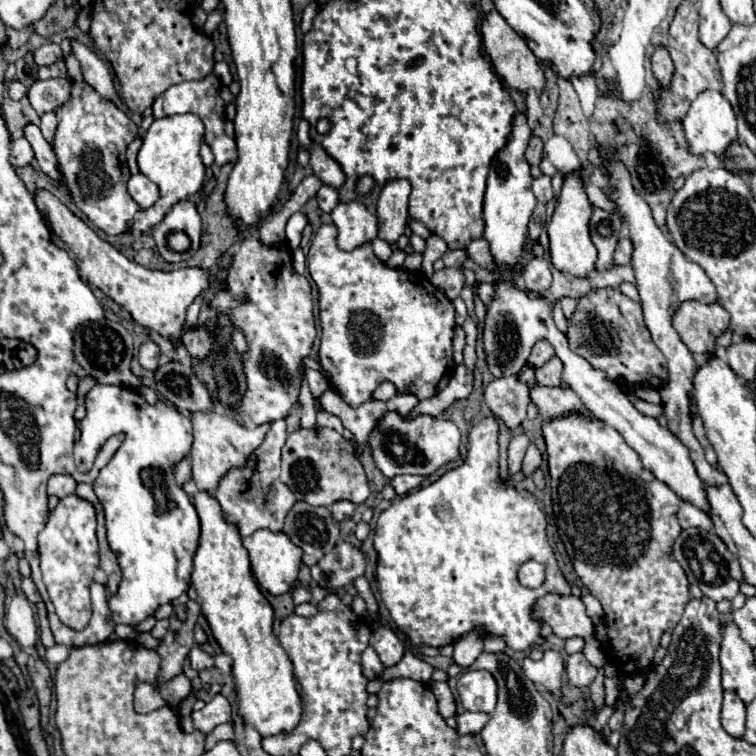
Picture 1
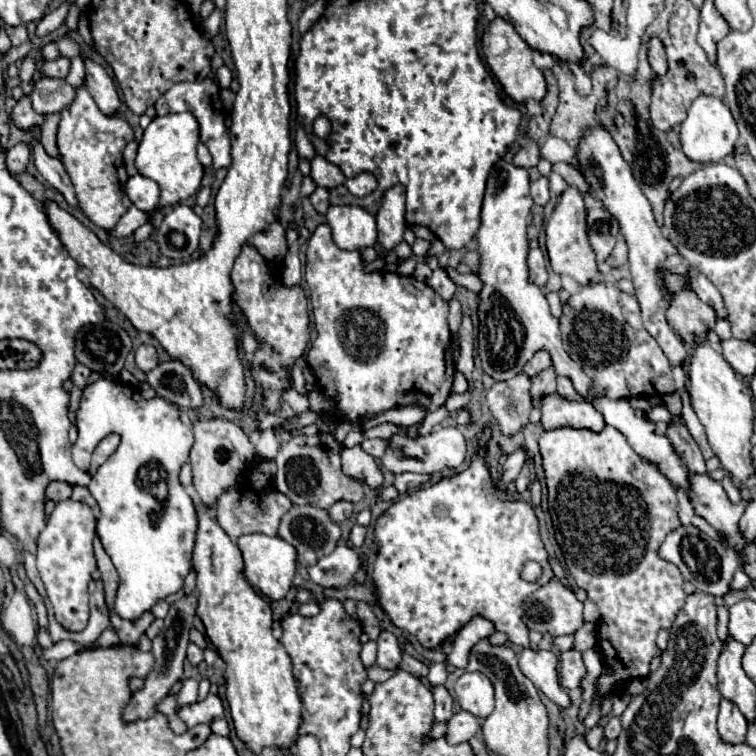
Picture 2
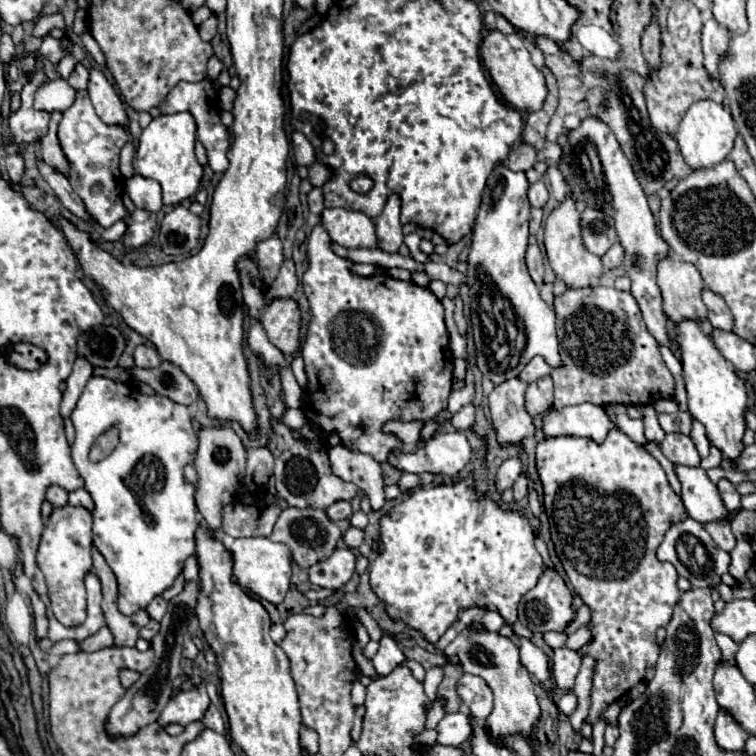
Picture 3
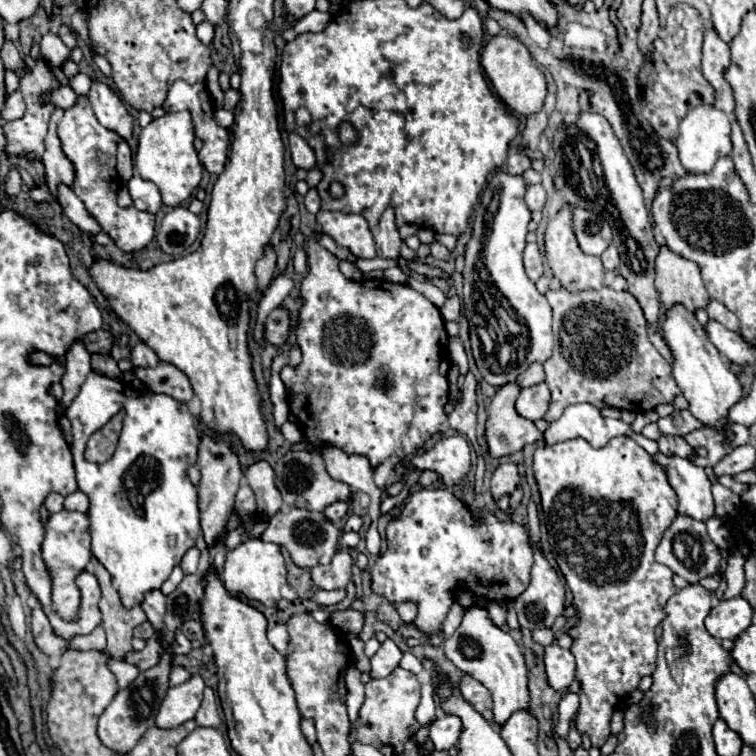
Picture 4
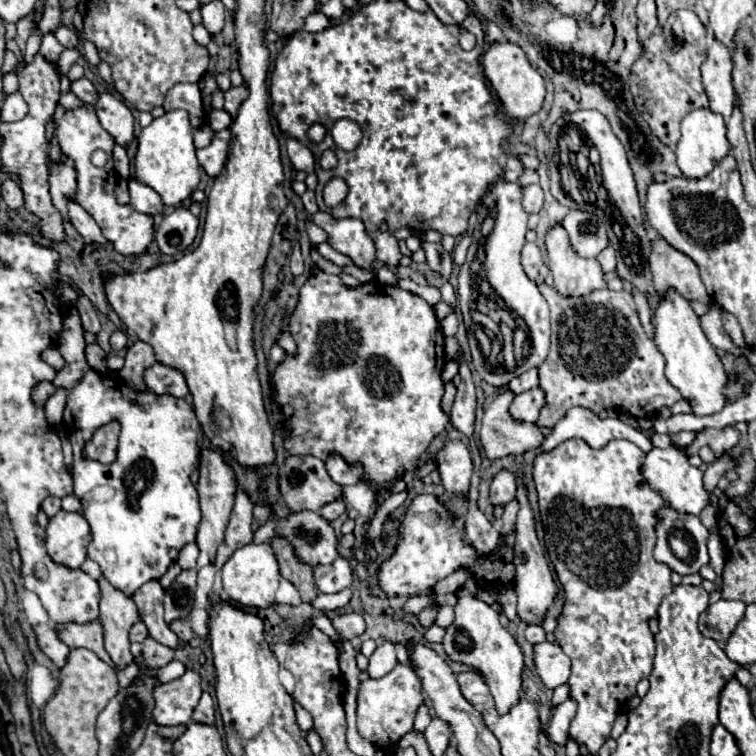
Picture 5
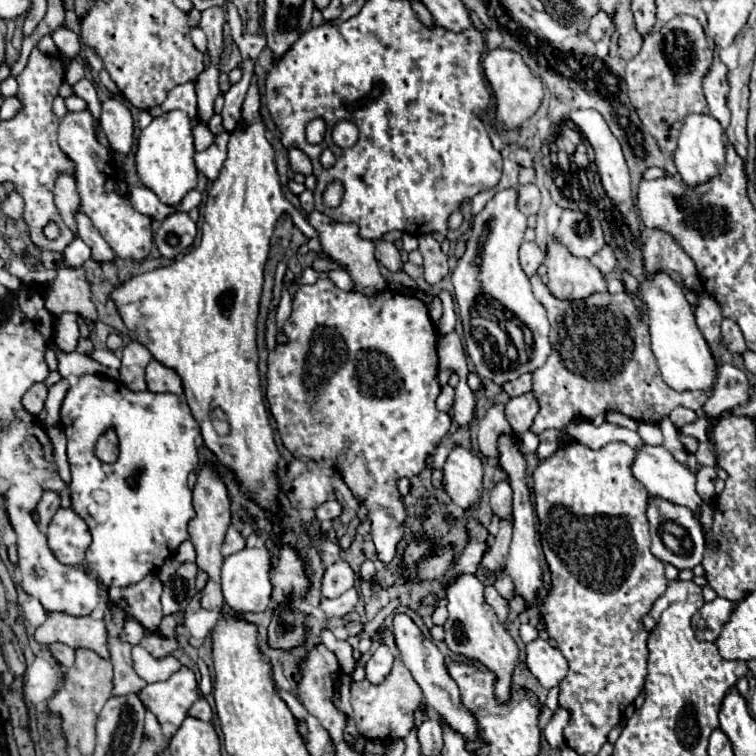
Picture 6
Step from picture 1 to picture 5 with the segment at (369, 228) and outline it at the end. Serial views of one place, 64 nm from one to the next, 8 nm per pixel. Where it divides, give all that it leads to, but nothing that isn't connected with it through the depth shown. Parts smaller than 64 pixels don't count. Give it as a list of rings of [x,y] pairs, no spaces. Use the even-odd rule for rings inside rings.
[[[316,212],[312,216],[312,222],[328,234],[328,244],[336,252],[348,256],[356,268],[364,272],[374,270],[372,264],[376,260],[374,256],[376,248],[372,238],[364,232],[362,220],[352,220],[352,218],[338,220],[328,212]]]

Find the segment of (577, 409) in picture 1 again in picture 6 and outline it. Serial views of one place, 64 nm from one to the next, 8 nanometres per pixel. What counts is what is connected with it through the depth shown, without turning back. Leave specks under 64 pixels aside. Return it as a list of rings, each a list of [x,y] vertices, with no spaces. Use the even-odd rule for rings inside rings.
[[[572,420],[572,424],[564,426],[564,430],[568,434],[572,434],[580,444],[584,444],[592,450],[598,450],[610,442],[624,442],[632,448],[640,448],[640,444],[644,444],[640,440],[640,436],[636,436],[634,430],[612,426],[608,422],[604,422],[602,426],[594,426],[588,420]],[[542,442],[542,444],[538,446],[538,450],[536,450],[538,460],[546,460],[548,456],[552,456],[552,454],[556,452],[559,446],[560,442]]]

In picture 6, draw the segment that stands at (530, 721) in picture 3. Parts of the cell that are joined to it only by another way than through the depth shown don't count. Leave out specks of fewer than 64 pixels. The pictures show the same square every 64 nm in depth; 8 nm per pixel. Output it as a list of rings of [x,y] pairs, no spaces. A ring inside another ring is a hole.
[[[462,574],[454,578],[452,584],[444,590],[446,594],[446,608],[448,608],[448,620],[444,624],[444,642],[448,648],[456,654],[466,656],[468,660],[484,664],[488,670],[492,670],[498,678],[496,682],[496,696],[498,700],[508,700],[510,686],[512,686],[512,670],[518,662],[518,648],[516,642],[510,638],[506,628],[498,622],[494,610],[484,600],[484,584],[470,574]]]

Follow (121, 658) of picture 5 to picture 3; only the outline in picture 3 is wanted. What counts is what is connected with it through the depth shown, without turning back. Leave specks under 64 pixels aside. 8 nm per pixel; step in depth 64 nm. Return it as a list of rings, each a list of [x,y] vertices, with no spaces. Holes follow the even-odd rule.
[[[92,550],[92,572],[100,578],[102,582],[102,612],[106,618],[106,626],[110,628],[112,636],[114,636],[114,646],[134,646],[138,640],[138,630],[148,624],[150,616],[146,610],[138,610],[130,616],[122,614],[116,606],[116,576],[112,574],[112,570],[108,568],[106,560],[100,556],[100,552]]]

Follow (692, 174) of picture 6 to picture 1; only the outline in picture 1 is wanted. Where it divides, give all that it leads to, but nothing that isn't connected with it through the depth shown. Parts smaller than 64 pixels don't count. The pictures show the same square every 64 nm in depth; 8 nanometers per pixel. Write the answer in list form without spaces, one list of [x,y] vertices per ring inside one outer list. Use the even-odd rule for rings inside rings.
[[[704,90],[692,102],[686,118],[682,120],[682,128],[686,134],[686,142],[688,142],[688,152],[694,156],[704,156],[708,152],[722,156],[726,152],[726,148],[738,138],[736,116],[732,112],[732,106],[728,104],[728,100],[720,92],[712,92],[712,90]]]

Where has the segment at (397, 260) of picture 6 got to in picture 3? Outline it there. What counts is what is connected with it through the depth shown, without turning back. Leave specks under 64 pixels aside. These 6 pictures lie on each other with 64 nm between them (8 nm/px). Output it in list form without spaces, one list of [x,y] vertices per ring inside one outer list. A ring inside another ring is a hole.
[[[392,194],[384,206],[384,212],[374,220],[378,248],[384,252],[398,252],[402,244],[402,224],[400,224],[400,198]]]

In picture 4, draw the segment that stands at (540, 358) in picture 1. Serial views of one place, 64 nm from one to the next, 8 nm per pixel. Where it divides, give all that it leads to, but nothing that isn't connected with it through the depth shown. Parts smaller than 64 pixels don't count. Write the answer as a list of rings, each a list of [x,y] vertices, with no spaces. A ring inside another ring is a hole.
[[[532,364],[526,372],[522,372],[516,378],[516,384],[520,388],[528,388],[528,386],[534,386],[534,384],[540,384],[540,382],[544,382],[544,368],[542,368],[542,364]]]

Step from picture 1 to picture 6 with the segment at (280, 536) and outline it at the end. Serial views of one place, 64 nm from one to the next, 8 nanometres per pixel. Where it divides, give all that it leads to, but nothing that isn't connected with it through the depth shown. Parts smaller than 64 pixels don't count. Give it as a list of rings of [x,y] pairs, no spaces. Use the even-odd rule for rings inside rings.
[[[244,548],[224,560],[222,566],[222,594],[224,602],[234,610],[236,614],[246,614],[246,612],[264,612],[270,608],[270,554],[268,550],[262,548]]]

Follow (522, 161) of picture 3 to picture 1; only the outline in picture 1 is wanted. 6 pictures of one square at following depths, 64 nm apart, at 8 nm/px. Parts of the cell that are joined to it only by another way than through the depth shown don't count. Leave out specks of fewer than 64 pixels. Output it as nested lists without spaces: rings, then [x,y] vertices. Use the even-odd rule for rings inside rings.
[[[536,136],[530,138],[528,148],[526,148],[526,154],[524,154],[524,158],[526,158],[526,162],[528,162],[530,166],[540,164],[540,160],[542,160],[542,146],[544,146],[544,144],[542,144],[540,138],[536,138]]]

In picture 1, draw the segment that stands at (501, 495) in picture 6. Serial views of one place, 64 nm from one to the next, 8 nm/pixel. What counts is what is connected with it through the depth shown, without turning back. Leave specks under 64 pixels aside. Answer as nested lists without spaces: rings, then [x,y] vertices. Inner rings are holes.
[[[520,434],[510,442],[510,448],[508,448],[508,470],[510,470],[510,474],[516,474],[520,470],[520,464],[522,464],[522,458],[526,454],[528,444],[530,442],[528,442],[526,434]]]

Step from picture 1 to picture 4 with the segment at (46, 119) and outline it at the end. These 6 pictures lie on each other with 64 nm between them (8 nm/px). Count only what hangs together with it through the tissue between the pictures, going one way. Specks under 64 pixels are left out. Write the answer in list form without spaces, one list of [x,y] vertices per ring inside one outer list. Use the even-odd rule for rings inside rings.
[[[56,108],[52,112],[48,134],[46,134],[46,140],[44,140],[46,142],[46,152],[42,156],[42,164],[46,168],[46,184],[48,184],[54,200],[58,200],[58,186],[60,184],[72,186],[72,182],[74,182],[74,166],[64,156],[64,152],[60,148],[60,140],[56,136],[56,126],[58,126],[62,114],[64,114],[62,108]]]

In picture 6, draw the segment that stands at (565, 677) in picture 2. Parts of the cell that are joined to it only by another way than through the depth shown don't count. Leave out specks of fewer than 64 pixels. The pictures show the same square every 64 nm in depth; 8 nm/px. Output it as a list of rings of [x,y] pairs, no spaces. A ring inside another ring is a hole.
[[[540,638],[526,644],[526,666],[546,690],[558,686],[568,672],[568,662],[562,652]]]

